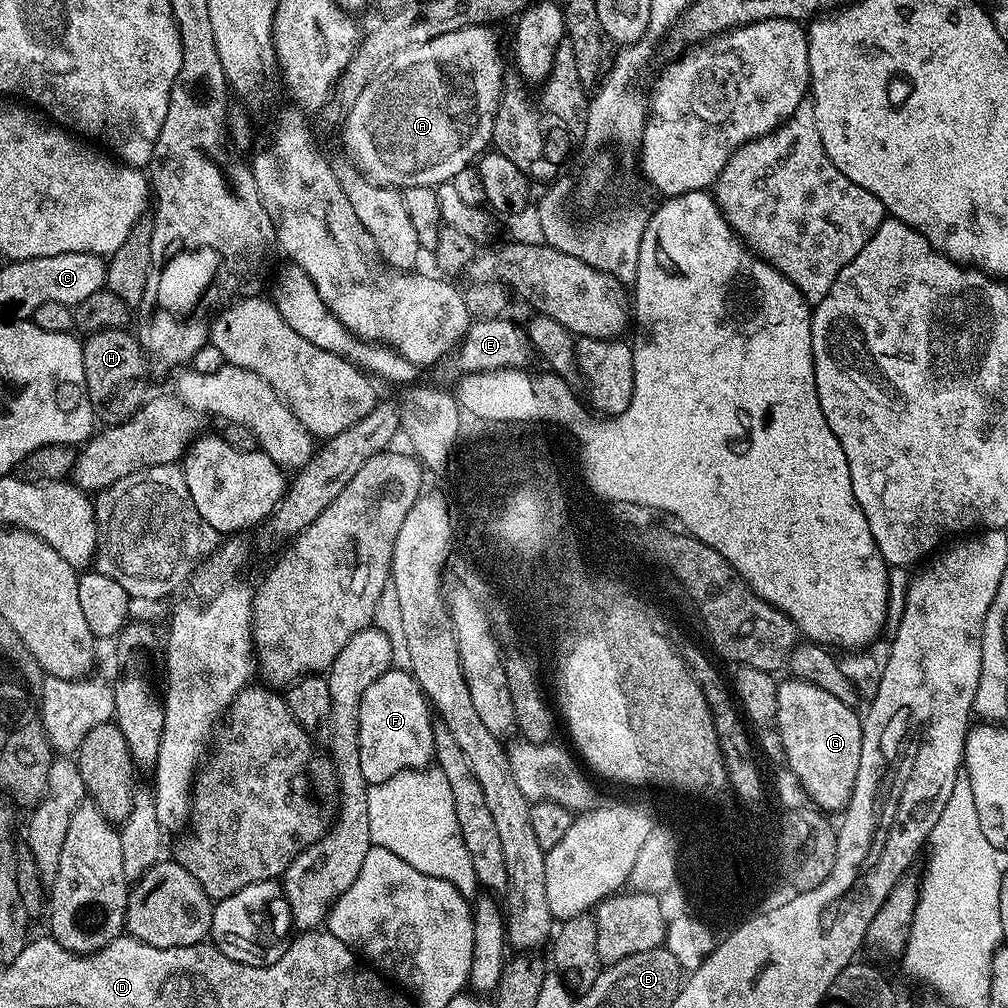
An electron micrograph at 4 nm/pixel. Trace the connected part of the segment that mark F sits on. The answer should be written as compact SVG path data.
M390 670L366 686L358 710L358 762L362 762L362 778L371 786L411 768L427 769L436 755L433 723L433 709L411 671Z

